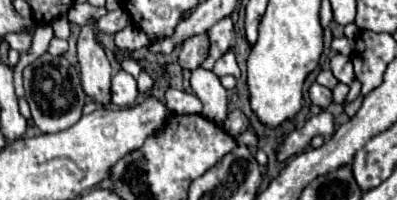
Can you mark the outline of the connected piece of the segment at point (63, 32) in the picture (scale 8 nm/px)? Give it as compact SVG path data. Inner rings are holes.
M56 17L56 21L50 23L50 27L54 29L54 35L60 39L68 39L70 37L70 23L66 17Z

